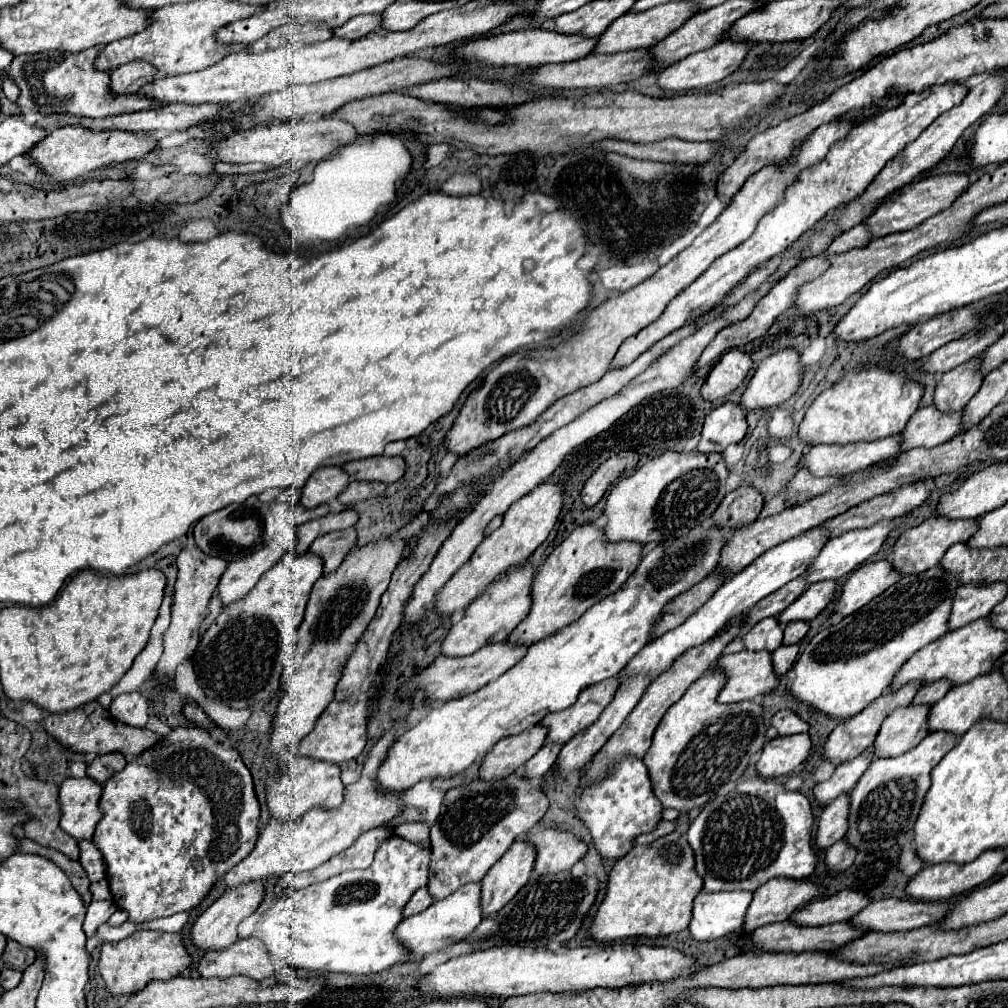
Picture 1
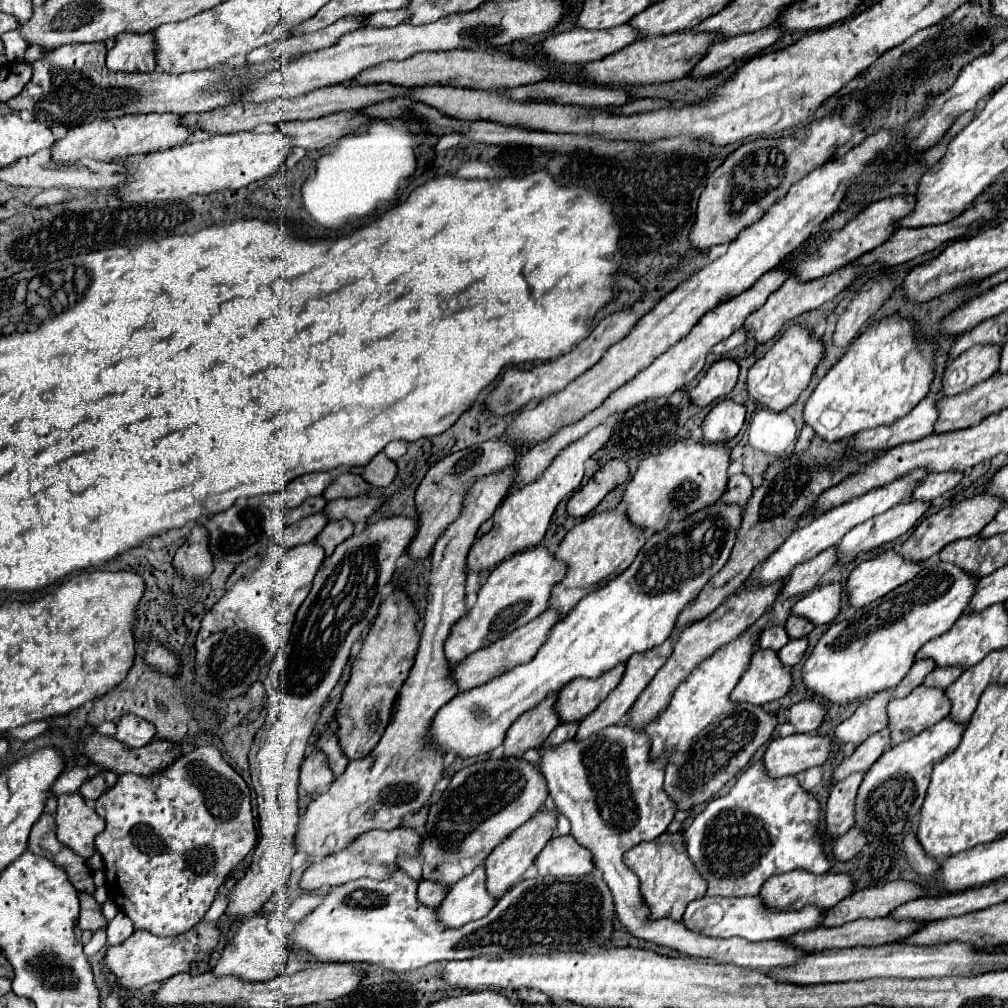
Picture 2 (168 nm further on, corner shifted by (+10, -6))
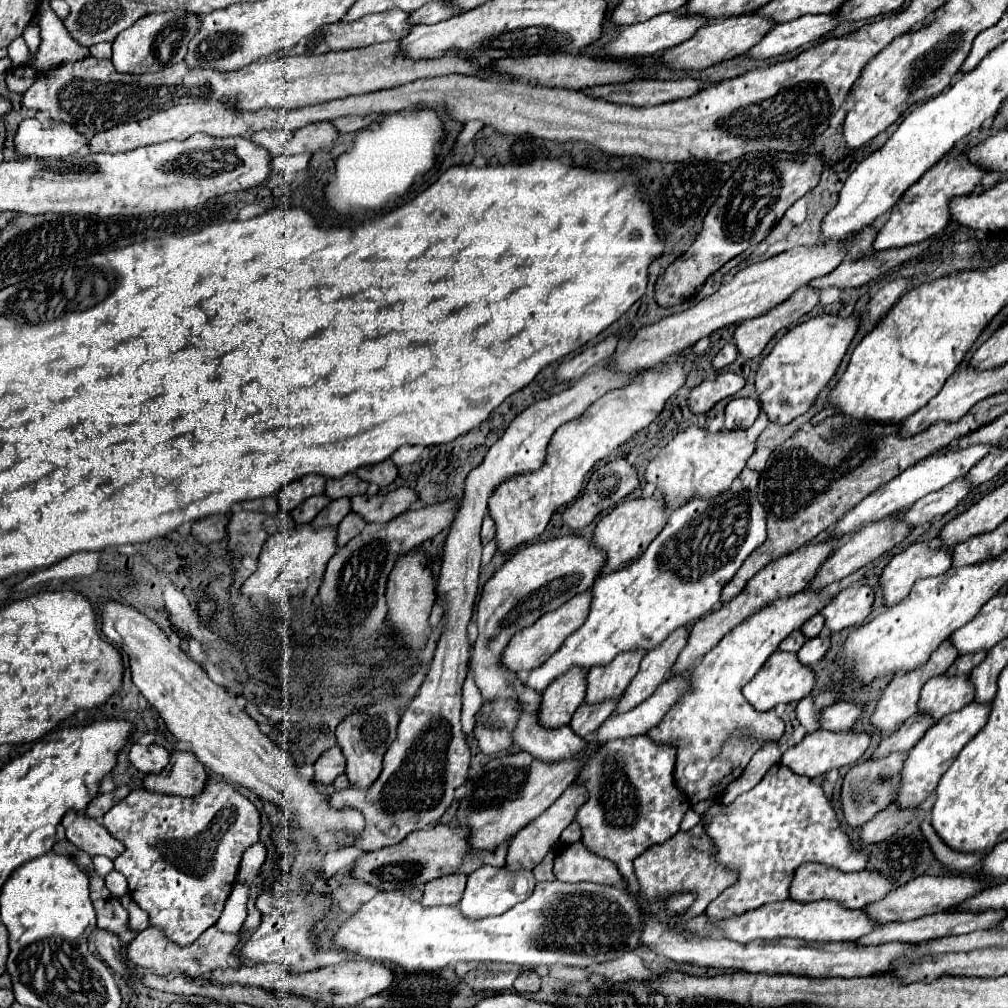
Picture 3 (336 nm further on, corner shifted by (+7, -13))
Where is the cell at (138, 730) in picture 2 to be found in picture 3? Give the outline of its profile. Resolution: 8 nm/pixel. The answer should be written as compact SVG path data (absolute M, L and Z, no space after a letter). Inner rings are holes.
M133 745L129 751L129 761L133 763L133 767L141 773L161 773L167 765L169 765L169 751L165 747L159 745Z

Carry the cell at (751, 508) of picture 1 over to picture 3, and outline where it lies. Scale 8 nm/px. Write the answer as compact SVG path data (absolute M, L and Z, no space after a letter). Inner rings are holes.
M743 469L743 473L739 475L739 479L741 479L741 483L743 483L743 487L747 487L747 489L753 489L755 485L757 485L757 481L759 481L759 473L757 471L753 471L753 469Z

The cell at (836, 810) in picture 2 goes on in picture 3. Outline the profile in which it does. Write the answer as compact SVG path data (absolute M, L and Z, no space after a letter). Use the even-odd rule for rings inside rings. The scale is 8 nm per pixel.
M907 751L891 753L889 757L881 757L881 759L867 759L847 771L843 789L841 789L841 805L843 805L845 821L849 823L849 827L865 825L873 815L877 815L887 805L893 803L893 797L901 785L901 771L903 771L905 755Z

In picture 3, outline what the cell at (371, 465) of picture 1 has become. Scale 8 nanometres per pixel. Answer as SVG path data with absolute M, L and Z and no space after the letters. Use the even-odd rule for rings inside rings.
M387 459L387 461L381 461L377 465L357 469L357 475L367 483L377 483L379 487L387 487L397 477L397 465L391 459Z

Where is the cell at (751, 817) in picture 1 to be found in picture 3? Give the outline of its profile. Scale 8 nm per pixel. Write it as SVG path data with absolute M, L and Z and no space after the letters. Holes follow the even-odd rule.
M781 763L773 765L751 791L739 795L731 805L727 805L725 813L713 817L713 821L707 825L707 835L713 839L717 847L717 861L733 869L735 873L739 873L739 881L727 887L707 907L705 913L715 919L743 915L751 909L759 909L761 905L787 899L793 873L801 863L815 861L815 863L837 867L841 871L861 871L869 863L867 853L863 849L855 849L849 835L841 829L841 823L837 821L835 811L829 799L825 797L821 785L817 781L811 781L803 775L793 773L789 767Z

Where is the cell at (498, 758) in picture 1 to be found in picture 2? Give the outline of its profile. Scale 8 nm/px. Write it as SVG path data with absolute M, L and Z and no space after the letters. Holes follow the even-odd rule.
M548 698L548 702L542 702L540 706L536 706L536 710L522 714L516 720L516 726L508 728L508 734L502 744L504 758L522 756L526 750L538 748L544 742L544 738L548 738L548 734L558 726L554 702L556 698Z

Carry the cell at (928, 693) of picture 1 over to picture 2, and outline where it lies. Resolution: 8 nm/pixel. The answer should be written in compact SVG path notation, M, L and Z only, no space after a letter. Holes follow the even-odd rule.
M936 668L924 678L926 688L940 688L946 690L956 678L962 674L962 668Z

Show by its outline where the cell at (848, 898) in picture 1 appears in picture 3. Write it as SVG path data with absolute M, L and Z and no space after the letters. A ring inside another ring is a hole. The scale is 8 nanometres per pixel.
M923 875L923 877L917 877L915 881L905 883L903 887L897 887L885 899L875 901L875 903L867 905L865 909L877 923L913 921L913 919L933 915L939 911L949 911L949 909L961 905L963 901L967 901L969 897L981 893L985 887L987 887L985 883L981 883L977 877L969 877L969 875L943 875L943 877ZM891 917L899 917L899 919L891 919Z

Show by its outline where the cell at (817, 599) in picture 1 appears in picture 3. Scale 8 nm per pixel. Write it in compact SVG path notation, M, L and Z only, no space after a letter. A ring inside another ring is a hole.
M869 585L861 589L843 589L827 607L819 613L825 617L825 627L829 631L841 631L845 627L861 625L865 617L871 613L875 593Z

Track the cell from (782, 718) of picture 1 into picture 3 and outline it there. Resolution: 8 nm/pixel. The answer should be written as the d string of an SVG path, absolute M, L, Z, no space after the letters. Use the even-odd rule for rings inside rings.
M847 701L835 703L821 713L821 727L831 729L831 731L851 729L861 717L861 713L863 713L863 705L847 703Z

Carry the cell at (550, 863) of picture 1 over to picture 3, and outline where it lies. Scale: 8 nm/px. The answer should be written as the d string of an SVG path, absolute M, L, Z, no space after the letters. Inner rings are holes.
M581 841L563 847L555 857L555 877L567 883L601 883L601 885L627 885L617 865L609 859L597 857Z

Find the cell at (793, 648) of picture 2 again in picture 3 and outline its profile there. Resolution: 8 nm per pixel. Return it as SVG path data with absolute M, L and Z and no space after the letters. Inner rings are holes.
M821 633L821 635L813 637L813 639L807 639L805 645L803 645L803 649L799 649L797 657L799 657L801 663L811 665L811 663L819 661L827 653L829 647L831 647L831 637L827 633Z

